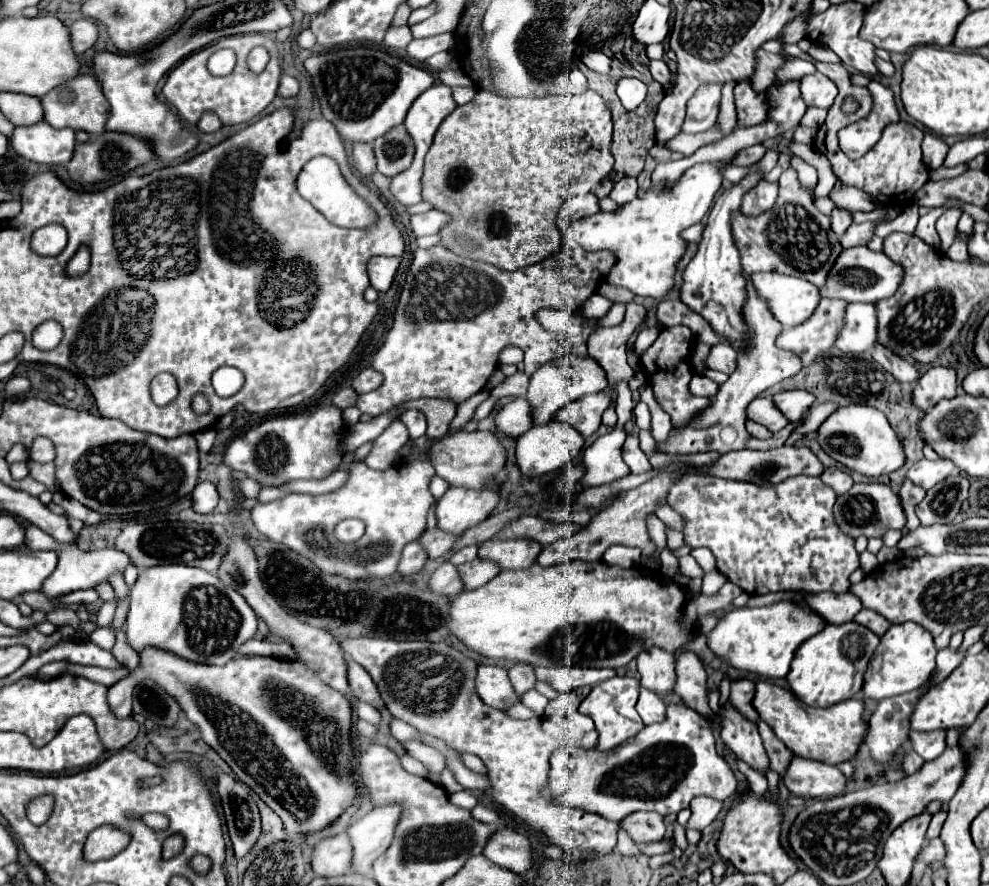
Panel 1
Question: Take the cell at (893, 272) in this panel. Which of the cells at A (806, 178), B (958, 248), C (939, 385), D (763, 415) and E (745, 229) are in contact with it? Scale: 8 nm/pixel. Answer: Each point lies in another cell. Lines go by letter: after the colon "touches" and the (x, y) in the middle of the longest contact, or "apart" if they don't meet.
A: apart
B: apart
C: apart
D: apart
E: touches (832, 269)

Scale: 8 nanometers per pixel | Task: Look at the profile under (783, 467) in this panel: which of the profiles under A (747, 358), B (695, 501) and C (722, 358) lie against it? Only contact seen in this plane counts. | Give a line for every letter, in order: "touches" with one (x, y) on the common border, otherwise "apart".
A: touches (754, 449)
B: touches (756, 482)
C: apart

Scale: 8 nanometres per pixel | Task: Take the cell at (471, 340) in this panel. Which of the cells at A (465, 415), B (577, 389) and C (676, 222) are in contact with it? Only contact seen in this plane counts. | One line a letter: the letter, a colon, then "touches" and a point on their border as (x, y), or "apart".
A: touches (470, 396)
B: touches (549, 361)
C: touches (593, 251)

